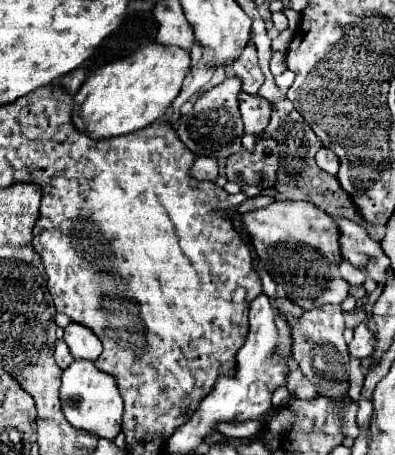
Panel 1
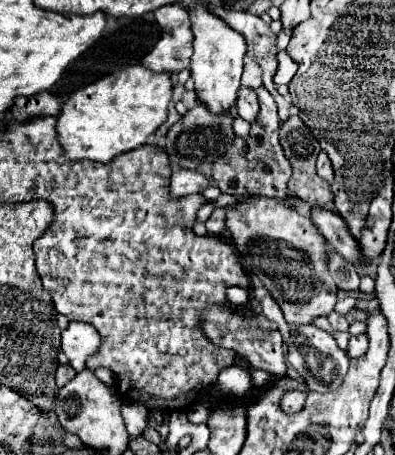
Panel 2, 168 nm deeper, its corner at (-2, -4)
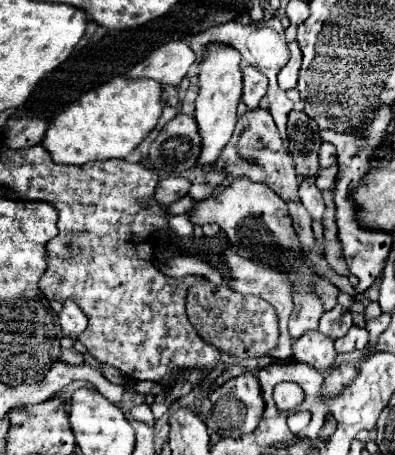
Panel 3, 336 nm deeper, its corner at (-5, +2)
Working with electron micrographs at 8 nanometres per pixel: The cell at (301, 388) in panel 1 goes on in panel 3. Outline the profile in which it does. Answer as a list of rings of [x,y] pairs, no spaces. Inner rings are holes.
[[[212,282],[194,284],[188,290],[186,300],[188,320],[196,328],[204,342],[216,346],[218,350],[240,356],[240,358],[264,358],[278,346],[278,316],[272,304],[256,296],[244,296],[228,288],[226,284],[216,286]]]

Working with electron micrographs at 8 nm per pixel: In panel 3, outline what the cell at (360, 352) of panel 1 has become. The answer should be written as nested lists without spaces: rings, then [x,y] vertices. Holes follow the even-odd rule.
[[[352,326],[346,336],[336,340],[336,350],[342,352],[352,352],[352,350],[364,350],[368,346],[368,330],[360,326]]]

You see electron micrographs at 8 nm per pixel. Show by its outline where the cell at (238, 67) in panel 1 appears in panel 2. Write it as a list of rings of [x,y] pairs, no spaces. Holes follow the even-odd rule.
[[[265,88],[255,90],[259,96],[261,110],[257,114],[257,120],[251,122],[251,130],[247,138],[235,136],[233,146],[213,162],[211,178],[219,186],[223,194],[233,196],[267,196],[267,198],[279,198],[283,202],[289,202],[289,190],[287,182],[291,178],[291,166],[289,160],[283,154],[283,148],[279,144],[279,116],[273,96]]]

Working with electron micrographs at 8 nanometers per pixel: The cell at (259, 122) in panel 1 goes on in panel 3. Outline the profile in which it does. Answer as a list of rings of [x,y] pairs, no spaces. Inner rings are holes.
[[[244,66],[242,68],[242,80],[244,80],[244,94],[242,94],[242,102],[248,106],[248,110],[254,110],[260,106],[262,96],[266,94],[268,88],[268,80],[262,72],[258,72],[252,66]]]

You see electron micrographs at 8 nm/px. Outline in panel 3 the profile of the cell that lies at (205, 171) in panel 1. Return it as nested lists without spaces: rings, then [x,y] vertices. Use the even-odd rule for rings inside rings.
[[[170,176],[166,180],[162,180],[156,188],[156,200],[164,206],[180,200],[182,196],[188,194],[192,182],[188,178],[182,178],[182,176]]]

